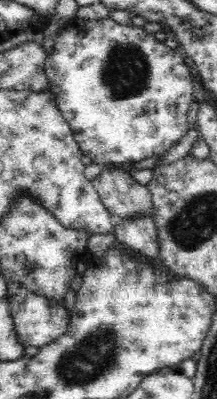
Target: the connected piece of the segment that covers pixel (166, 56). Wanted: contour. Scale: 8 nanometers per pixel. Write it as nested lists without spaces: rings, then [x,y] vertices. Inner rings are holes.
[[[111,17],[99,19],[99,21],[85,21],[82,18],[71,18],[67,25],[60,29],[61,33],[55,39],[53,53],[49,53],[45,59],[45,74],[48,78],[49,91],[56,96],[56,103],[59,111],[68,120],[72,127],[73,135],[76,136],[77,143],[80,144],[83,155],[88,155],[95,164],[112,163],[114,167],[120,169],[125,163],[139,162],[148,157],[165,153],[173,147],[182,135],[189,129],[189,108],[194,102],[193,99],[193,75],[187,67],[187,59],[183,59],[177,51],[167,47],[164,42],[157,41],[154,33],[147,33],[143,27],[133,27],[133,25],[121,25]]]

